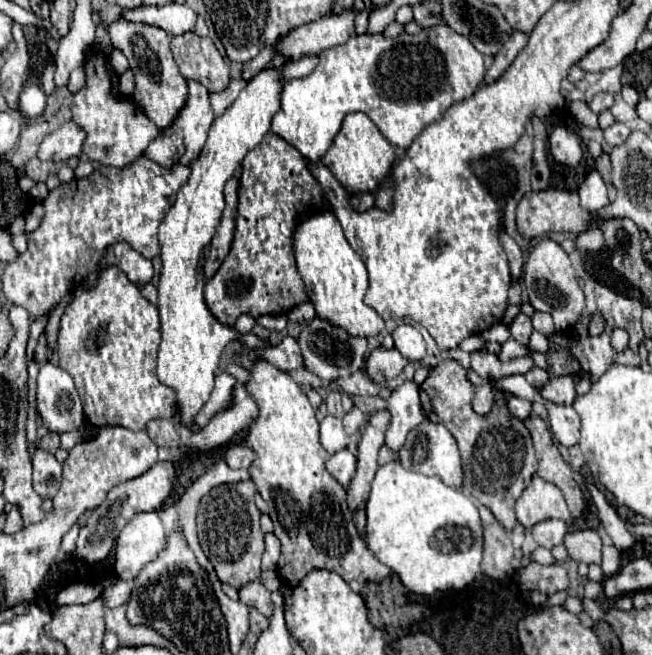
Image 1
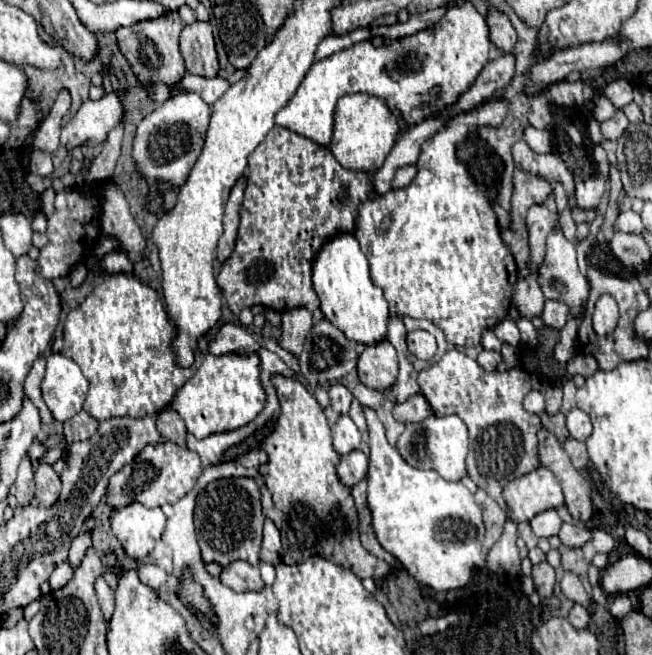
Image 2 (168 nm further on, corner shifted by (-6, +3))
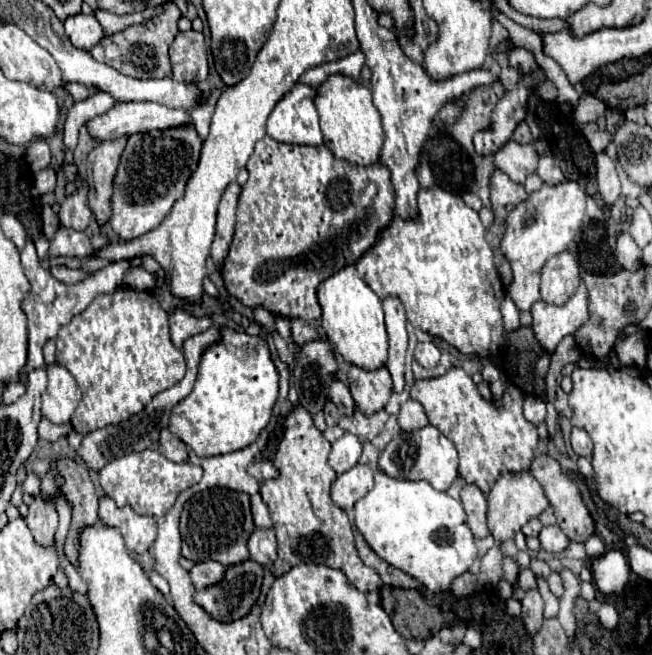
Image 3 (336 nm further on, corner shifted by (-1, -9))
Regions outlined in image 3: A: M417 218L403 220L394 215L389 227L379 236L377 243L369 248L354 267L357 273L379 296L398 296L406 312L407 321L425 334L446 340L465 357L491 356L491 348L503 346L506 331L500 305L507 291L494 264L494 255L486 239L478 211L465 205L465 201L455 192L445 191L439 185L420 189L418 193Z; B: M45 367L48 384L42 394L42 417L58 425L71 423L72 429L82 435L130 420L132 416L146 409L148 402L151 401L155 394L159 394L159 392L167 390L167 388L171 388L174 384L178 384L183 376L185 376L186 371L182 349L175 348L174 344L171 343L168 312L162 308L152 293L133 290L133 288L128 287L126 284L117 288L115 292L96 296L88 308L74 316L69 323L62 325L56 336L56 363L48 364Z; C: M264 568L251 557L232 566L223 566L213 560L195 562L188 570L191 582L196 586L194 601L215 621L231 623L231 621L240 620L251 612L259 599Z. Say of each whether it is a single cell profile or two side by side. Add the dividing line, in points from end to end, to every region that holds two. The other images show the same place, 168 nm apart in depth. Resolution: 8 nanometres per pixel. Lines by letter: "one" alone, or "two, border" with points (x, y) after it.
A: one
B: two, border (56, 363), (62, 365), (74, 377), (81, 393), (70, 422)
C: two, border (226, 566), (219, 581), (196, 588)

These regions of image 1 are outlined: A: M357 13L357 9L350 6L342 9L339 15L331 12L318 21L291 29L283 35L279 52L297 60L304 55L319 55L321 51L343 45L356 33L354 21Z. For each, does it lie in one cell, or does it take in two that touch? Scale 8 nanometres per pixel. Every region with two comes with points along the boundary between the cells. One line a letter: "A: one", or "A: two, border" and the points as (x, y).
A: one

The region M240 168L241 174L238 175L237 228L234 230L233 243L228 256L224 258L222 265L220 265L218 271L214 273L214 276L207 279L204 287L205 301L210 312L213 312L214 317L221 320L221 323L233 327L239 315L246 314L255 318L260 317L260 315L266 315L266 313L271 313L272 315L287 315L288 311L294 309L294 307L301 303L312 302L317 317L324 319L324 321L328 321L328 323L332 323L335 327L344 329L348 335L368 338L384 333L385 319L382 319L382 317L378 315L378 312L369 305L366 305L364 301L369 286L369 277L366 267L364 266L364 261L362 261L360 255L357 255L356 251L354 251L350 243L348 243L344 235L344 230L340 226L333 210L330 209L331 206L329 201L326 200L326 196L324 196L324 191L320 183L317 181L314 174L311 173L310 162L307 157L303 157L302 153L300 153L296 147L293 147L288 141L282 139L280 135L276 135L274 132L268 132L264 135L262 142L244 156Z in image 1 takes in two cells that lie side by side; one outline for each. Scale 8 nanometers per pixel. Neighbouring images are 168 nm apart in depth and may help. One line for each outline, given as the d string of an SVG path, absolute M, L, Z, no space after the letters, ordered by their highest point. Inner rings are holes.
M274 132L266 133L262 142L244 156L240 168L237 228L234 230L233 243L228 256L214 276L207 279L204 287L204 297L210 312L221 323L230 327L234 326L239 315L246 314L255 318L266 313L287 315L294 307L309 302L305 283L297 270L293 246L294 230L308 214L331 208L320 183L311 173L307 157L303 157L296 147Z
M333 210L308 214L294 230L293 246L297 270L317 317L344 329L348 335L368 338L384 333L385 319L364 301L369 286L364 261L348 243Z

